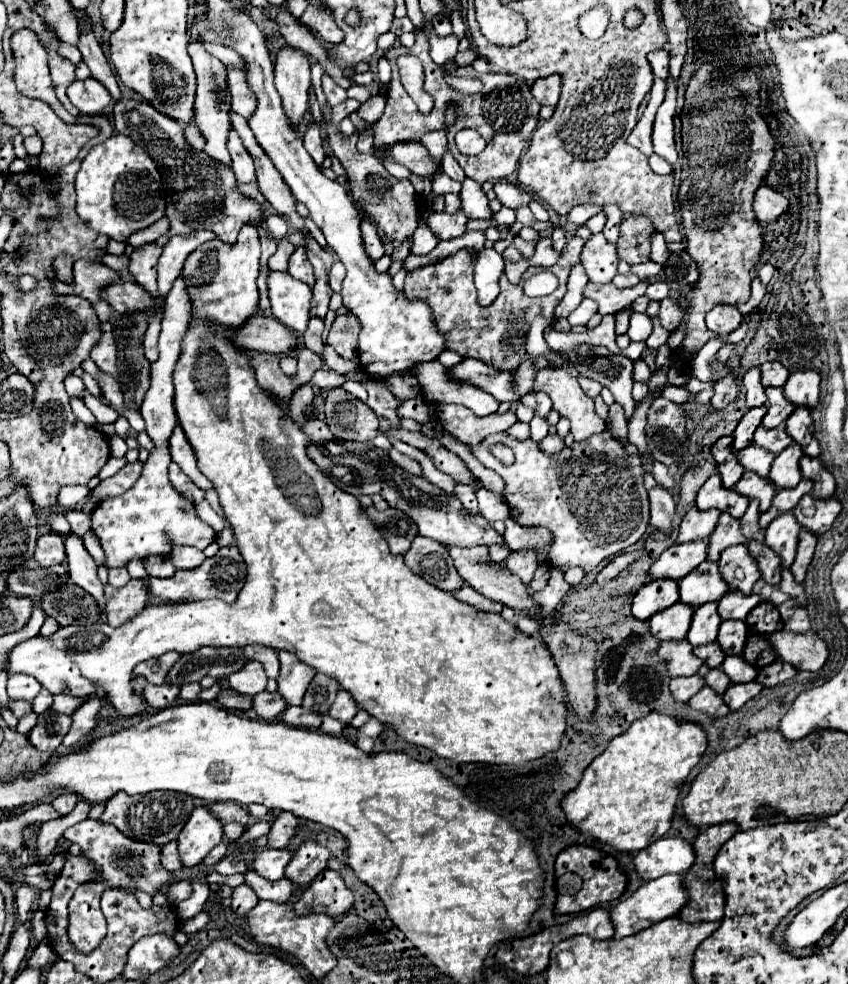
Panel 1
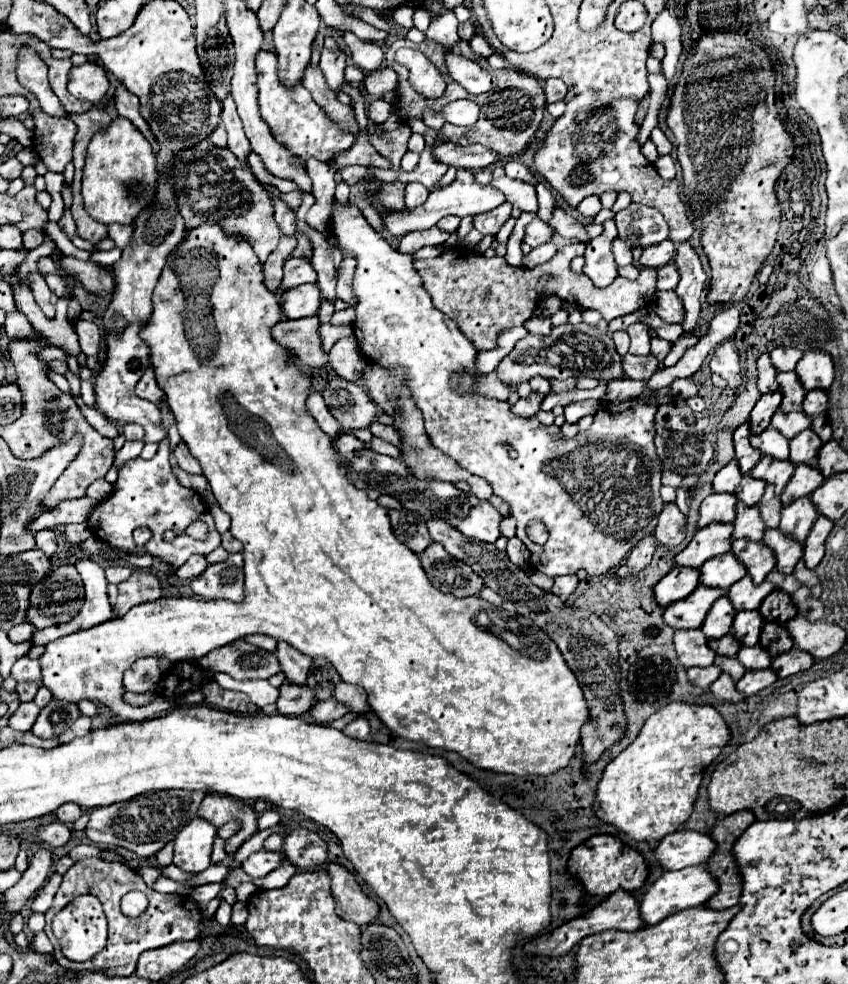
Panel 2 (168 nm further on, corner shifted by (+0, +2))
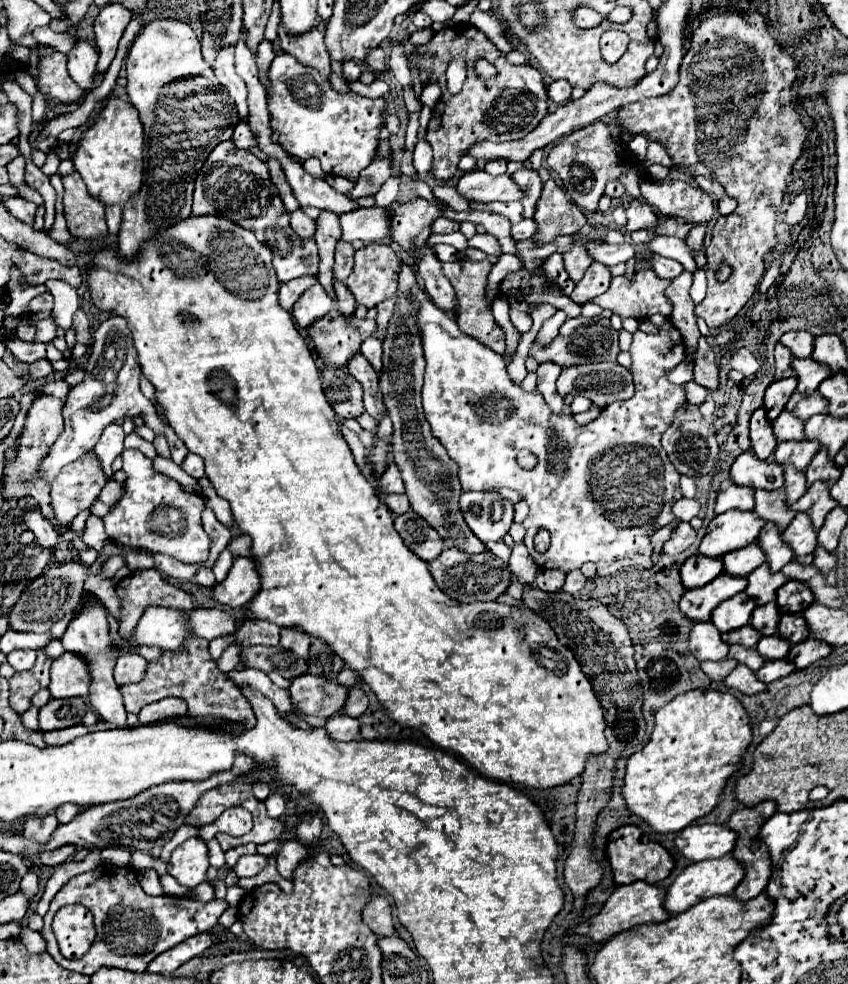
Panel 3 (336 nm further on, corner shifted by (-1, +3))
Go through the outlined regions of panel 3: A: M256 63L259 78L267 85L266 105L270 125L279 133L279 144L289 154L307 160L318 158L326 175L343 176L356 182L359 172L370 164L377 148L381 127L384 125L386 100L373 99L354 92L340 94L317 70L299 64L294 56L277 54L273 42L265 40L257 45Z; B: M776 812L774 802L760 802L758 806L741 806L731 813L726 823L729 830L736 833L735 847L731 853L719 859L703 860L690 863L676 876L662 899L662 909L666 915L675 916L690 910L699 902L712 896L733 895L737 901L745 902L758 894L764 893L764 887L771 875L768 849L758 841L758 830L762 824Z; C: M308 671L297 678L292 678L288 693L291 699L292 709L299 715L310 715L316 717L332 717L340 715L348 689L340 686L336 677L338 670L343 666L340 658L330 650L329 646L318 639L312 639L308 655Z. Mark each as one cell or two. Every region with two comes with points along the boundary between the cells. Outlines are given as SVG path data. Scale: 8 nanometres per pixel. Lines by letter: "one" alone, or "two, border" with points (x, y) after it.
A: two, border (274, 54), (266, 71), (267, 84)
B: two, border (730, 853), (742, 867), (743, 871), (742, 877), (732, 889), (732, 894)
C: two, border (307, 673), (321, 676), (335, 681)

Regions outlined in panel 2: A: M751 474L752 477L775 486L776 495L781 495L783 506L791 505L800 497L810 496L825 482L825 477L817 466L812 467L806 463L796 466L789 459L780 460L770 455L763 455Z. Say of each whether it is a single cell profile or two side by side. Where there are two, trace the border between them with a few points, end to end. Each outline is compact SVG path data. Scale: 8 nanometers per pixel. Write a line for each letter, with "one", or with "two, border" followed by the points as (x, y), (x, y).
A: two, border (797, 466), (782, 489), (781, 494)

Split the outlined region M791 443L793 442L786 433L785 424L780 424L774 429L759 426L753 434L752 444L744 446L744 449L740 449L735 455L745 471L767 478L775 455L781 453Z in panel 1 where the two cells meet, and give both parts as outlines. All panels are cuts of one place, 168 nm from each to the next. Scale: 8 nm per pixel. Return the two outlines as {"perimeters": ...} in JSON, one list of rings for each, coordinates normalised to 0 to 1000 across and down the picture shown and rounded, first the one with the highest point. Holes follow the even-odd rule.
{"perimeters":[[[[920,431],[913,436],[901,436],[895,433],[888,441],[887,451],[896,453],[896,455],[906,457],[907,460],[917,462],[929,452],[933,452],[934,446],[927,440],[926,431]]],[[[892,451],[877,453],[877,456],[873,456],[867,462],[879,479],[893,481],[899,486],[904,486],[914,465],[914,461],[907,460],[906,457],[899,456]]]]}

